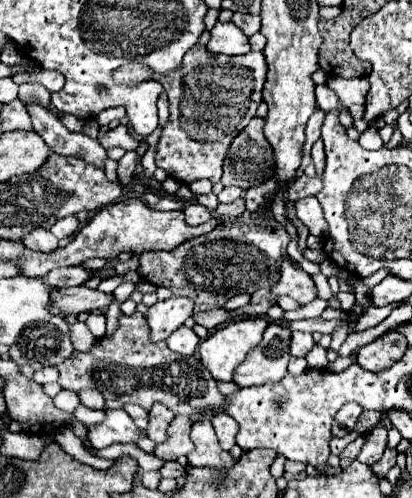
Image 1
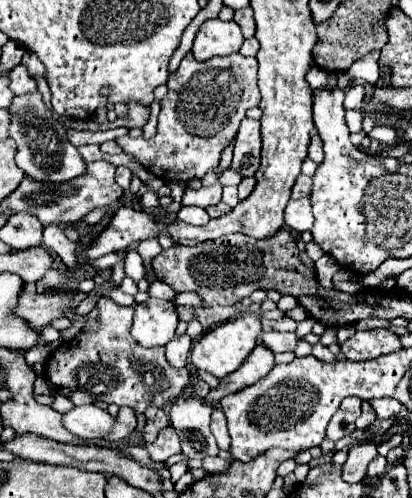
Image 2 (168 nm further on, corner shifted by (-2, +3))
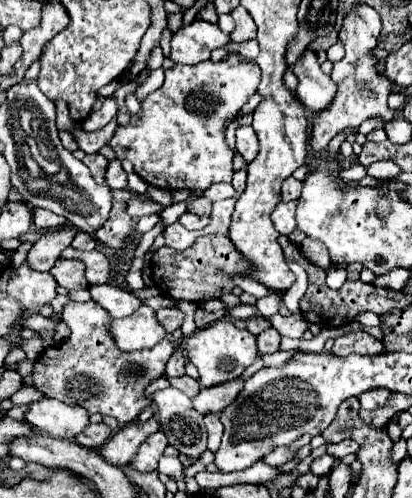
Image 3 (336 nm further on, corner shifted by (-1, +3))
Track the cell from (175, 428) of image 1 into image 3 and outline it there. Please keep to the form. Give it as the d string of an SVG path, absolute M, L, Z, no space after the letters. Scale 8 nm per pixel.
M158 430L154 434L150 434L144 444L138 448L136 456L130 460L130 468L138 470L138 472L152 472L156 470L156 464L158 464L158 458L164 454L164 448L166 448L166 436Z

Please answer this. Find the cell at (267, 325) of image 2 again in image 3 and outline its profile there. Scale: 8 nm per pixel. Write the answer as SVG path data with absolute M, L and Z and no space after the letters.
M256 316L256 318L246 320L246 330L250 330L252 334L258 334L258 332L270 328L270 326L272 326L270 320L266 320L266 318L262 318L262 316Z

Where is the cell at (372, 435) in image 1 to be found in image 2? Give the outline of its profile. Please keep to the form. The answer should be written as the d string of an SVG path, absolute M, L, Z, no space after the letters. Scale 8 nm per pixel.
M363 440L349 450L349 458L343 464L343 480L347 482L361 482L365 478L369 462L377 456L377 442Z

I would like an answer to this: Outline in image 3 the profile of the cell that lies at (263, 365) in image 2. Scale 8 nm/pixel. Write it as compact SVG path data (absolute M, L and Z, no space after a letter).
M232 380L230 384L220 384L218 388L202 388L200 394L192 398L192 406L200 414L210 414L210 412L218 414L228 404L234 402L240 390L242 390L242 380Z

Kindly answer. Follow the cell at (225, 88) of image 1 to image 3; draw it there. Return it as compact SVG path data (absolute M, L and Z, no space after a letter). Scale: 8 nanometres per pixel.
M230 56L222 62L202 62L196 66L180 66L166 70L164 84L148 94L140 104L138 116L130 116L128 126L118 126L114 136L110 138L110 146L116 152L118 160L130 160L134 164L134 172L148 184L162 190L206 190L214 182L232 182L232 160L234 152L224 140L226 126L240 112L240 108L248 102L252 94L256 94L260 80L258 64L238 62L236 56Z

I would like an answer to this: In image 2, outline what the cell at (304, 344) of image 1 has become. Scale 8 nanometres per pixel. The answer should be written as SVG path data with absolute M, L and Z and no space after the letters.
M261 332L259 342L267 344L267 348L271 348L273 352L287 352L295 350L299 336L295 332Z

